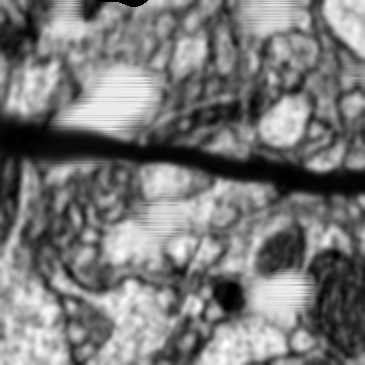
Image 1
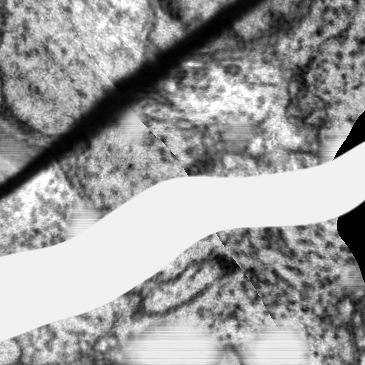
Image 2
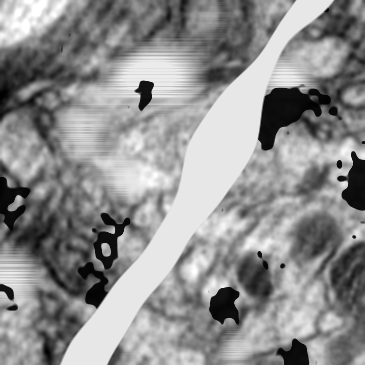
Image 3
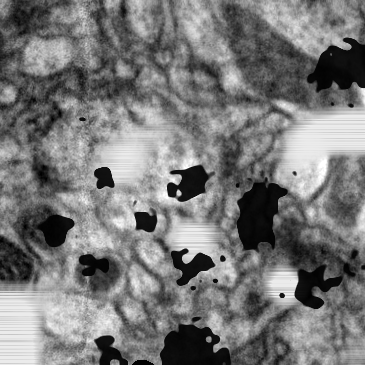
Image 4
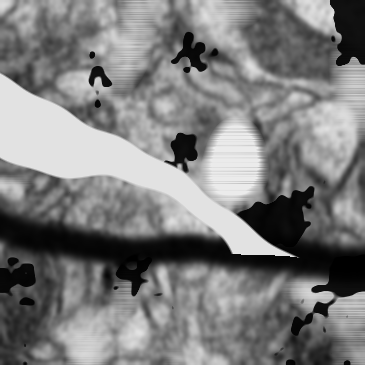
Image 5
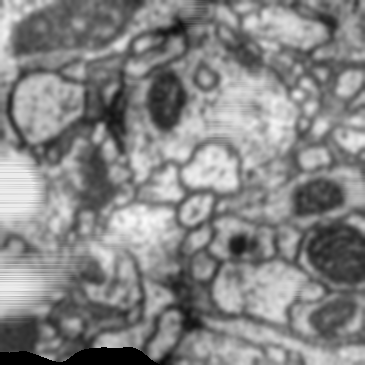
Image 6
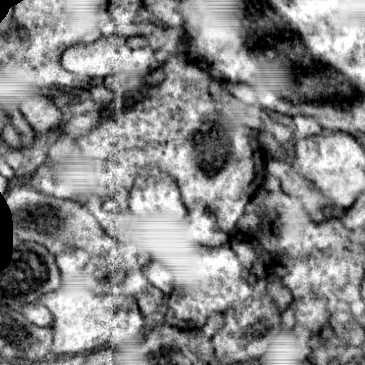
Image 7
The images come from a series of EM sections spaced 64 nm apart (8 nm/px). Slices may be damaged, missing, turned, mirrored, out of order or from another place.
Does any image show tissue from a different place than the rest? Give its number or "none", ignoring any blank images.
2

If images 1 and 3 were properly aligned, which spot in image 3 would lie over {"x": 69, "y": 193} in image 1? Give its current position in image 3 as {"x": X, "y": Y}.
{"x": 54, "y": 203}

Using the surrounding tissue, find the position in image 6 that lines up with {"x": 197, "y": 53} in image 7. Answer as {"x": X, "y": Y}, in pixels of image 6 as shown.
{"x": 193, "y": 10}

